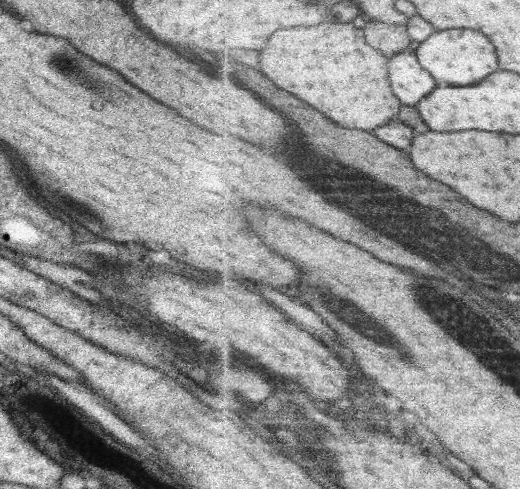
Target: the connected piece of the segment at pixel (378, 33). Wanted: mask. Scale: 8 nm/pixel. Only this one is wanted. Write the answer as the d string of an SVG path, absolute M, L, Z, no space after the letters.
M366 20L363 28L366 30L366 40L389 59L411 45L412 39L406 25L389 25L377 20Z

